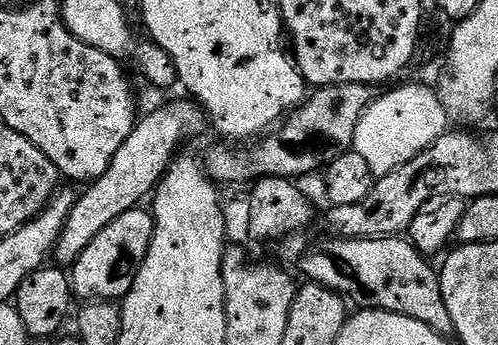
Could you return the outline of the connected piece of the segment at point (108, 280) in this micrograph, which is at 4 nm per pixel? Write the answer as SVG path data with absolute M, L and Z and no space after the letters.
M148 209L127 211L122 213L122 217L110 221L110 225L106 225L106 229L102 229L90 245L86 245L70 268L73 296L80 301L123 300L134 285L134 277L150 249L155 232L156 220Z

